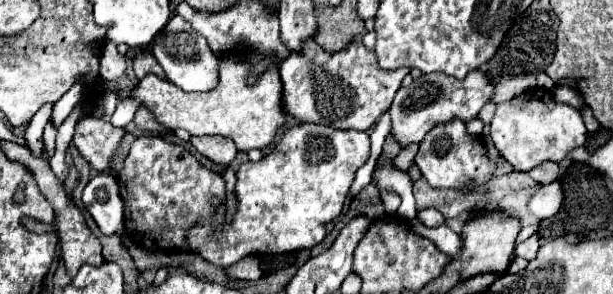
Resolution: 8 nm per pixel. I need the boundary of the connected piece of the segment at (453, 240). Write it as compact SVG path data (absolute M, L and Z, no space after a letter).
M417 218L408 221L411 230L419 235L430 239L442 252L454 257L462 248L462 239L446 225L438 228L429 228L422 224Z

